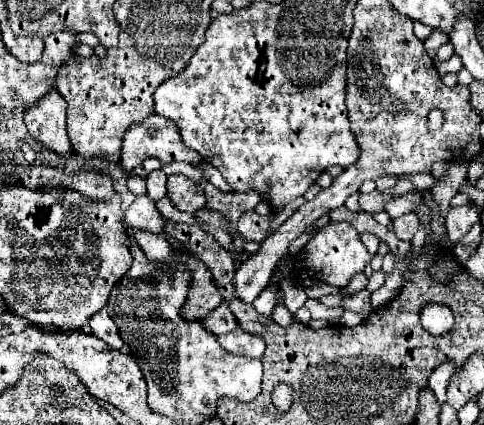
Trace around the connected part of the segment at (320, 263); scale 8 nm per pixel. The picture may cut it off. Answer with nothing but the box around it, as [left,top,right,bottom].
[302,222,372,288]

